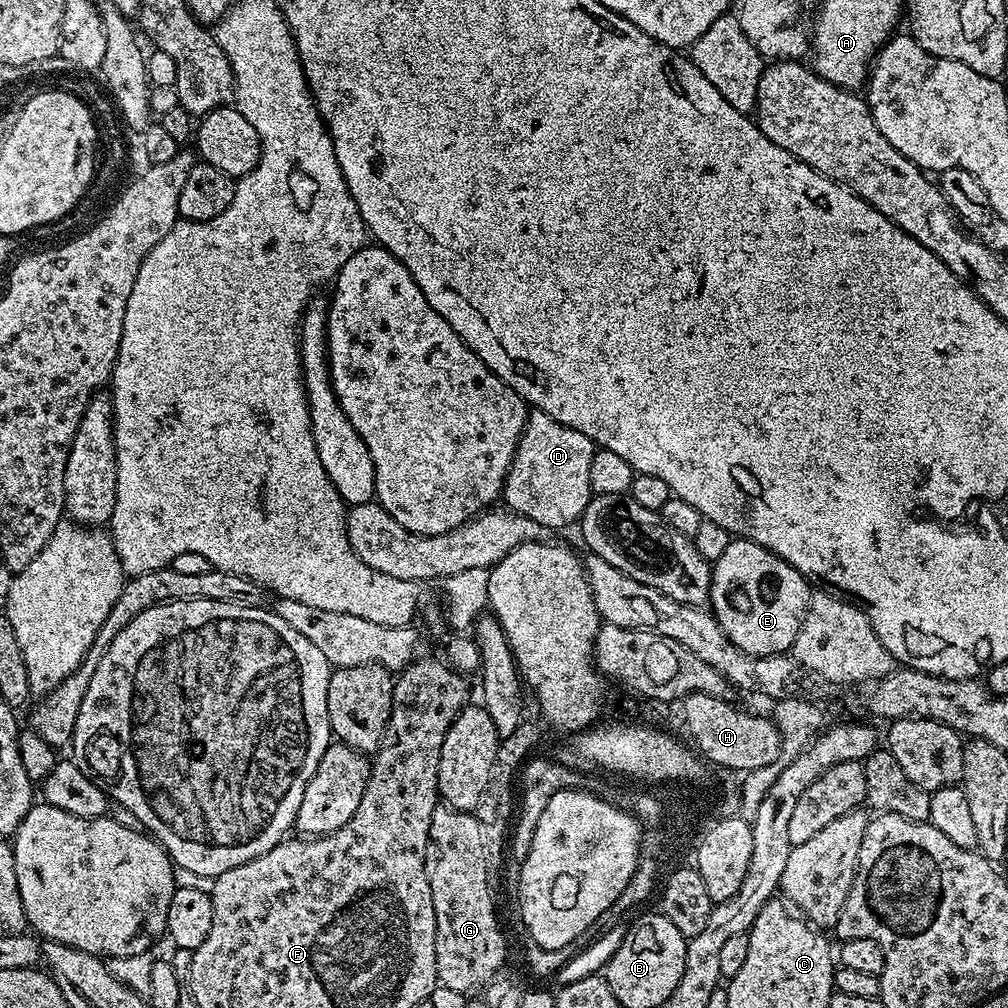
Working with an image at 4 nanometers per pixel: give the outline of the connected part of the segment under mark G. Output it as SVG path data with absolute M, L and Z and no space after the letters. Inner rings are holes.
M443 802L437 803L430 818L424 869L430 882L436 919L436 979L441 985L463 994L470 994L475 988L483 989L497 979L499 972L496 971L503 966L508 948L504 945L504 932L496 921L496 904L492 901L492 888L488 885L490 873L486 866L484 835L473 813L454 810Z

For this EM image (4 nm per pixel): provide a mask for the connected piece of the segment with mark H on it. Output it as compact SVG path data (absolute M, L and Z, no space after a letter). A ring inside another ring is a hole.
M691 692L679 703L686 718L684 732L693 740L688 739L695 751L709 765L717 764L720 768L733 768L739 774L747 774L781 759L780 731L769 717L767 720L764 716L751 716L735 708L728 700L719 700L701 692Z

